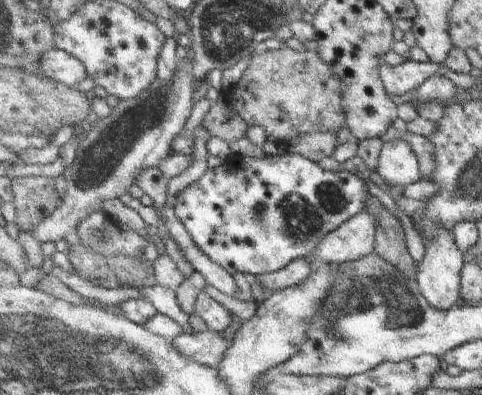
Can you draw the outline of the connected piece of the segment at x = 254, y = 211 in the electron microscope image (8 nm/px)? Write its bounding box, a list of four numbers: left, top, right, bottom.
[175,151,370,277]

